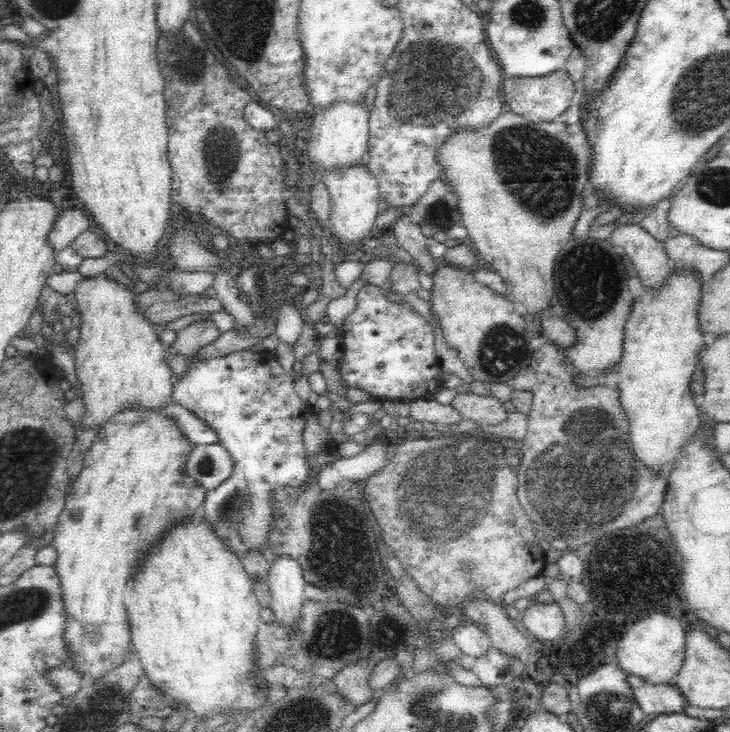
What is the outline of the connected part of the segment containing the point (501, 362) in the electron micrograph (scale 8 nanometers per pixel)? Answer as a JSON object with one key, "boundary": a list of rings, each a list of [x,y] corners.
{"boundary":[[[442,262],[433,274],[433,289],[430,306],[432,314],[437,315],[443,337],[448,346],[456,351],[458,358],[464,363],[476,381],[486,385],[496,382],[511,381],[530,367],[533,349],[529,346],[534,333],[527,327],[524,316],[514,311],[513,301],[504,294],[498,294],[489,286],[480,284],[470,269]]]}

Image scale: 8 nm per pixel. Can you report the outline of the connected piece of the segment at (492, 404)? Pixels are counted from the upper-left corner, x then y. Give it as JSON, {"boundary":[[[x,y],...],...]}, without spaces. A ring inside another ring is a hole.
{"boundary":[[[468,392],[458,393],[451,404],[460,411],[463,419],[486,425],[495,425],[508,420],[512,409],[508,402],[500,401],[490,392],[483,396]]]}

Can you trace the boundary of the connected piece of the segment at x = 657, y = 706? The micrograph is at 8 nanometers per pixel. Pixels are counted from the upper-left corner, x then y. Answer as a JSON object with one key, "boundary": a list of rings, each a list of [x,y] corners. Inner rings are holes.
{"boundary":[[[630,675],[627,681],[646,716],[681,713],[690,705],[682,691],[672,682],[652,684],[634,675]]]}

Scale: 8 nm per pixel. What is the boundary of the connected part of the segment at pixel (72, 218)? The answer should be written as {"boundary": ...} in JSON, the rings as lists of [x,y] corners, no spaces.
{"boundary":[[[63,208],[61,216],[53,222],[51,233],[48,235],[48,242],[54,247],[56,252],[60,252],[85,230],[90,228],[90,216],[84,214],[82,210]]]}

